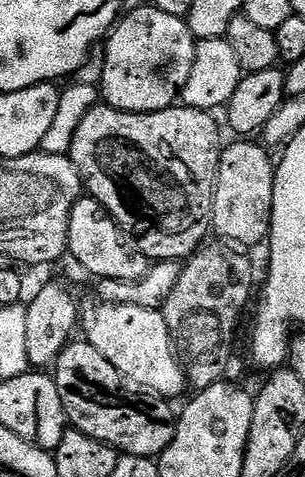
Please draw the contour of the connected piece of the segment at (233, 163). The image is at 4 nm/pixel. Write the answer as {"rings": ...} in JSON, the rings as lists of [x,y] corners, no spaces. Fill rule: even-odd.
{"rings":[[[249,138],[234,141],[234,144],[226,143],[221,149],[211,228],[222,236],[218,236],[222,241],[233,246],[264,245],[269,239],[269,223],[273,217],[275,160],[269,157],[270,149],[264,143],[253,144],[257,142]]]}

